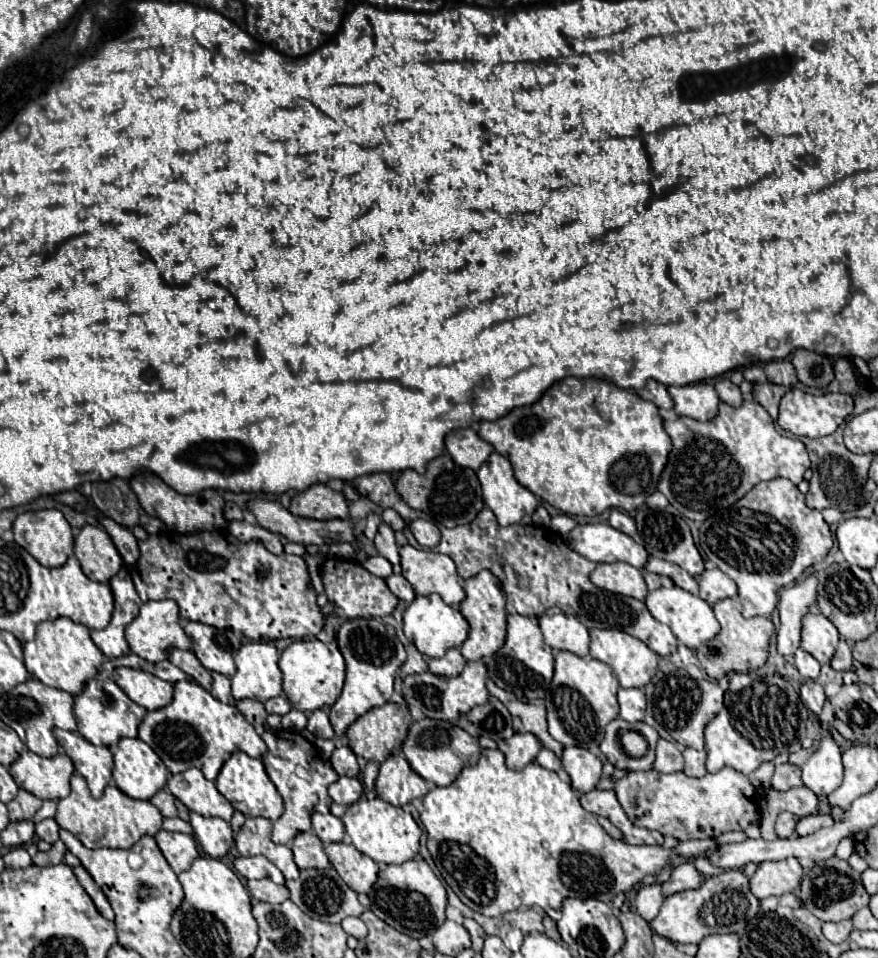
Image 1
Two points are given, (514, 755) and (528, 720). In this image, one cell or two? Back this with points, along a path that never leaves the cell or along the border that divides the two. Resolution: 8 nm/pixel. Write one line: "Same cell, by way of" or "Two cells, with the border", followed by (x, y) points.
Two cells, with the border (514, 733), (532, 733), (539, 740), (539, 743), (541, 743), (542, 748)

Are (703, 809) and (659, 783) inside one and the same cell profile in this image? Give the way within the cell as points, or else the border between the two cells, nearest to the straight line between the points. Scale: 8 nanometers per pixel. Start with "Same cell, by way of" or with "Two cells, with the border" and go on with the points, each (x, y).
Same cell, by way of (701, 802)

